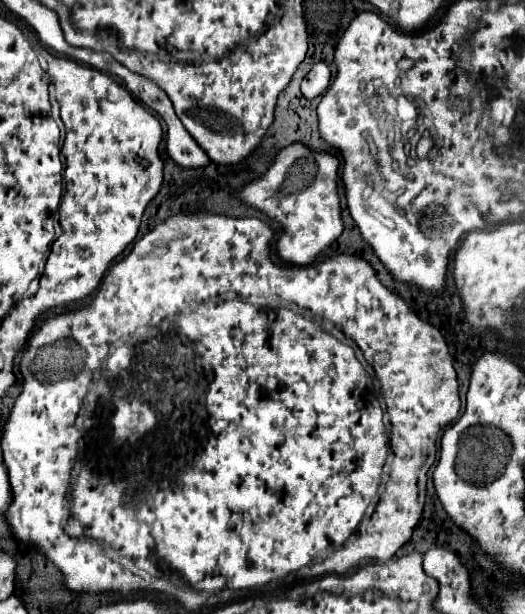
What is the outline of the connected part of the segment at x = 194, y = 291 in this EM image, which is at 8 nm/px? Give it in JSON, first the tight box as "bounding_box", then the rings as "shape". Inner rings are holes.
{"bounding_box":[2,212,460,597],"shape":[[[180,212],[180,214],[174,214],[174,216],[170,216],[170,218],[166,218],[166,220],[164,220],[164,222],[160,222],[160,224],[158,224],[158,226],[154,226],[154,228],[152,228],[152,230],[150,230],[150,232],[146,232],[146,234],[144,234],[144,236],[142,236],[142,238],[140,238],[140,240],[136,240],[136,242],[134,242],[134,248],[132,248],[132,250],[130,250],[130,254],[128,254],[128,256],[124,256],[124,258],[122,258],[122,260],[120,260],[120,262],[116,262],[116,264],[114,264],[114,266],[112,266],[112,268],[110,268],[110,270],[108,270],[108,272],[106,272],[106,276],[104,276],[104,282],[102,282],[102,284],[100,284],[100,286],[98,286],[98,292],[96,292],[96,296],[94,296],[94,300],[92,300],[92,302],[90,302],[90,304],[88,304],[88,306],[84,306],[84,308],[78,308],[78,310],[70,310],[70,312],[62,312],[62,314],[54,314],[54,316],[50,316],[50,318],[46,318],[46,320],[44,320],[44,322],[40,322],[40,326],[38,326],[38,328],[36,328],[36,330],[34,330],[34,332],[32,332],[32,334],[30,334],[30,338],[28,338],[28,342],[26,342],[26,348],[24,348],[24,352],[22,352],[22,358],[20,358],[20,374],[22,374],[22,378],[24,378],[24,390],[22,390],[22,394],[20,394],[20,396],[18,396],[18,398],[16,398],[16,402],[14,402],[14,408],[12,408],[12,416],[10,416],[10,418],[8,418],[8,422],[6,422],[6,428],[4,428],[4,436],[2,436],[2,454],[4,454],[4,464],[6,464],[6,468],[8,468],[8,474],[10,474],[10,486],[12,486],[12,504],[10,504],[10,506],[8,506],[8,510],[6,510],[6,520],[8,520],[8,522],[10,522],[10,528],[12,528],[12,534],[14,534],[14,538],[16,538],[16,540],[18,540],[18,542],[24,542],[24,544],[28,544],[28,546],[35,546],[35,547],[36,547],[36,549],[37,549],[37,550],[38,550],[38,551],[39,551],[39,553],[41,553],[41,554],[43,554],[43,555],[44,555],[44,556],[45,556],[45,557],[47,557],[47,558],[48,558],[48,559],[50,559],[50,560],[52,560],[52,562],[54,562],[54,566],[56,566],[56,568],[58,568],[58,570],[60,570],[60,572],[62,572],[62,576],[64,576],[64,586],[66,586],[66,588],[68,588],[68,590],[72,590],[72,592],[78,592],[78,594],[82,594],[82,592],[84,592],[84,594],[90,594],[90,596],[94,596],[94,594],[104,594],[104,592],[112,592],[112,594],[118,594],[118,596],[123,596],[123,597],[130,597],[130,596],[132,596],[132,595],[133,595],[133,594],[135,594],[135,593],[137,593],[137,592],[141,592],[141,593],[144,593],[144,594],[146,594],[146,593],[150,593],[150,594],[151,594],[151,593],[152,593],[152,594],[161,594],[161,595],[166,595],[166,594],[164,594],[164,588],[168,588],[168,584],[172,584],[172,588],[178,588],[178,586],[180,586],[180,584],[188,584],[188,588],[196,588],[196,590],[198,590],[198,592],[220,592],[220,590],[224,590],[224,588],[232,588],[232,590],[250,590],[250,588],[258,588],[258,586],[264,586],[264,584],[270,584],[270,582],[272,582],[272,580],[278,580],[278,578],[286,578],[286,576],[288,576],[288,574],[294,574],[294,572],[296,572],[296,570],[298,570],[298,572],[296,572],[296,578],[300,578],[300,580],[310,580],[310,578],[318,578],[318,576],[324,576],[324,574],[332,574],[332,572],[334,572],[334,574],[346,574],[346,572],[348,572],[348,570],[352,570],[352,568],[356,568],[356,566],[360,566],[360,564],[364,564],[364,562],[368,562],[368,560],[378,560],[378,562],[388,562],[388,560],[390,560],[390,558],[392,558],[392,556],[394,556],[394,554],[396,554],[396,550],[398,550],[398,548],[402,548],[402,546],[404,546],[404,544],[406,544],[406,542],[408,542],[408,540],[410,540],[410,536],[412,536],[412,532],[414,532],[414,528],[416,528],[416,526],[418,526],[418,522],[420,522],[420,518],[422,518],[422,510],[424,510],[424,502],[426,502],[426,472],[428,472],[428,468],[430,468],[430,466],[432,466],[432,462],[434,462],[434,452],[436,452],[436,440],[438,440],[438,434],[440,434],[440,432],[442,432],[442,430],[444,430],[444,428],[446,428],[446,426],[448,426],[448,424],[450,424],[450,422],[452,422],[452,420],[456,420],[456,416],[458,416],[458,412],[460,412],[460,398],[458,398],[458,380],[456,380],[456,370],[454,370],[454,366],[452,366],[452,356],[450,356],[450,352],[448,352],[448,346],[446,346],[446,340],[444,340],[444,336],[442,336],[442,334],[440,334],[440,330],[438,330],[438,328],[436,328],[436,326],[432,326],[432,324],[430,324],[430,322],[426,322],[426,320],[422,320],[422,318],[420,318],[420,316],[418,316],[418,314],[416,314],[416,310],[414,310],[414,308],[412,308],[412,306],[410,306],[410,304],[408,304],[408,302],[406,302],[406,300],[404,300],[404,298],[402,298],[402,296],[400,296],[400,294],[398,294],[398,292],[394,292],[394,290],[390,290],[390,288],[386,288],[386,286],[384,286],[384,284],[382,284],[382,282],[380,282],[380,280],[378,280],[378,276],[376,276],[376,270],[374,270],[374,268],[372,268],[372,266],[370,266],[370,264],[368,264],[368,262],[366,262],[366,260],[364,260],[364,258],[358,258],[358,256],[350,256],[350,254],[338,254],[338,256],[332,256],[332,258],[324,258],[324,260],[320,260],[320,262],[314,262],[314,264],[308,264],[308,266],[290,266],[290,264],[278,264],[278,262],[272,262],[272,248],[270,248],[270,242],[272,242],[272,238],[274,238],[274,230],[272,230],[272,228],[270,228],[270,226],[268,226],[268,224],[266,224],[266,222],[262,222],[262,220],[260,220],[260,218],[232,218],[232,216],[218,216],[218,214],[210,214],[210,212]],[[324,322],[334,322],[334,324],[336,324],[336,326],[338,326],[338,328],[340,328],[340,330],[342,330],[342,332],[344,332],[344,334],[346,334],[346,336],[350,336],[350,338],[352,338],[352,340],[354,340],[354,343],[350,343],[350,342],[352,342],[352,340],[351,340],[351,339],[349,339],[349,338],[347,338],[347,337],[346,337],[346,336],[343,336],[343,338],[342,338],[342,336],[330,336],[330,332],[333,332],[333,331],[332,331],[332,330],[329,330],[329,331],[328,331],[328,330],[323,330],[323,327],[322,327],[322,325],[321,325],[321,324],[322,324],[322,323],[324,323]],[[366,362],[369,362],[369,363],[370,363],[370,364],[371,364],[371,365],[372,365],[372,368],[374,368],[374,372],[375,372],[375,374],[370,374],[370,372],[368,372],[368,370],[369,370],[369,368],[368,368],[368,365],[367,365],[367,367],[366,367]],[[122,404],[128,404],[128,406],[132,406],[132,424],[122,424],[122,422],[124,422],[124,420],[122,420],[122,416],[120,416],[120,408],[122,408]],[[389,475],[390,475],[390,486],[394,486],[394,490],[396,490],[396,494],[386,494],[386,492],[384,492],[384,493],[383,493],[383,494],[382,494],[382,495],[381,495],[381,496],[380,496],[380,498],[379,498],[379,501],[378,501],[378,503],[377,503],[377,506],[376,506],[376,507],[375,507],[375,510],[374,510],[374,511],[375,511],[375,512],[373,512],[373,514],[372,514],[372,515],[371,515],[371,516],[370,516],[370,517],[368,517],[368,516],[366,516],[366,508],[368,508],[368,506],[370,506],[370,502],[372,502],[372,498],[374,498],[374,496],[376,496],[376,492],[378,492],[378,488],[380,488],[380,484],[382,484],[382,483],[383,483],[383,482],[384,482],[384,483],[385,483],[385,487],[386,487],[386,483],[387,483],[387,482],[388,482],[388,479],[389,479]],[[104,550],[105,550],[105,551],[108,551],[108,550],[112,550],[112,552],[115,552],[115,553],[116,553],[116,556],[115,556],[115,562],[112,562],[112,560],[110,560],[110,558],[108,558],[108,556],[106,556],[106,554],[104,554]]]}

